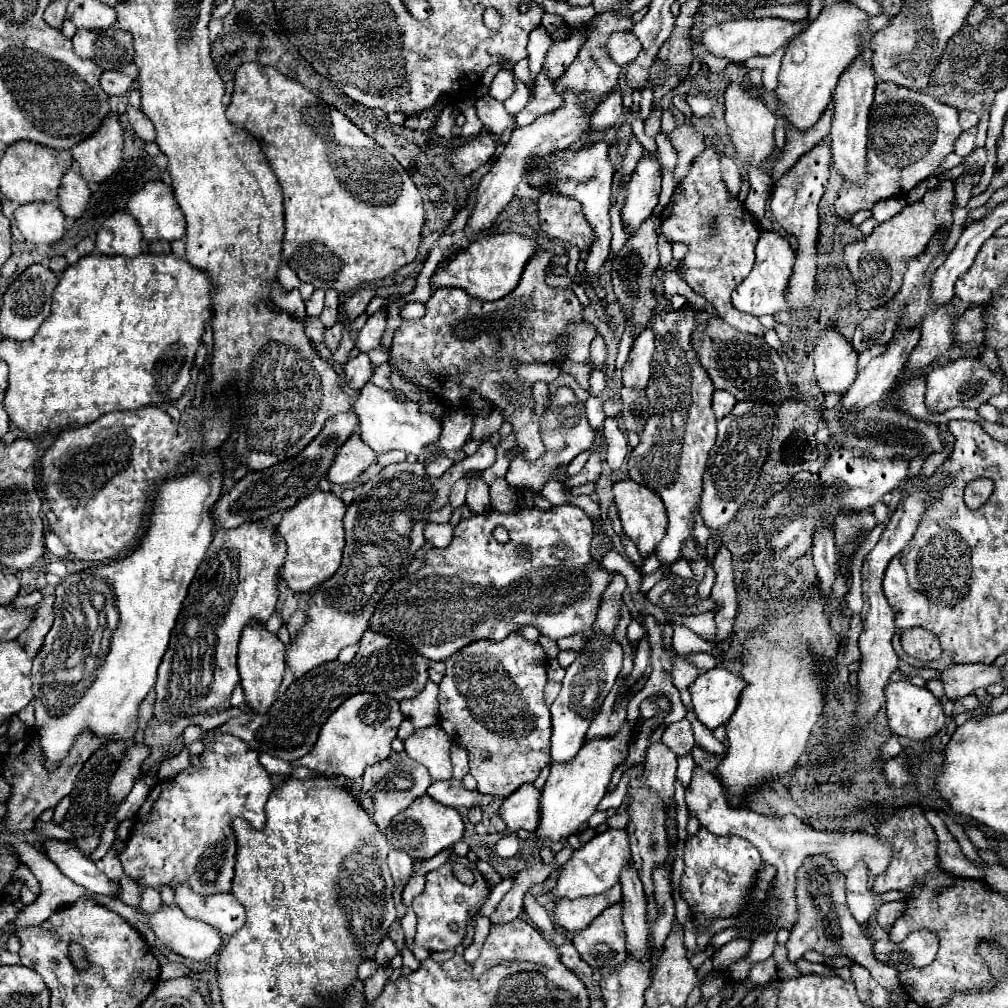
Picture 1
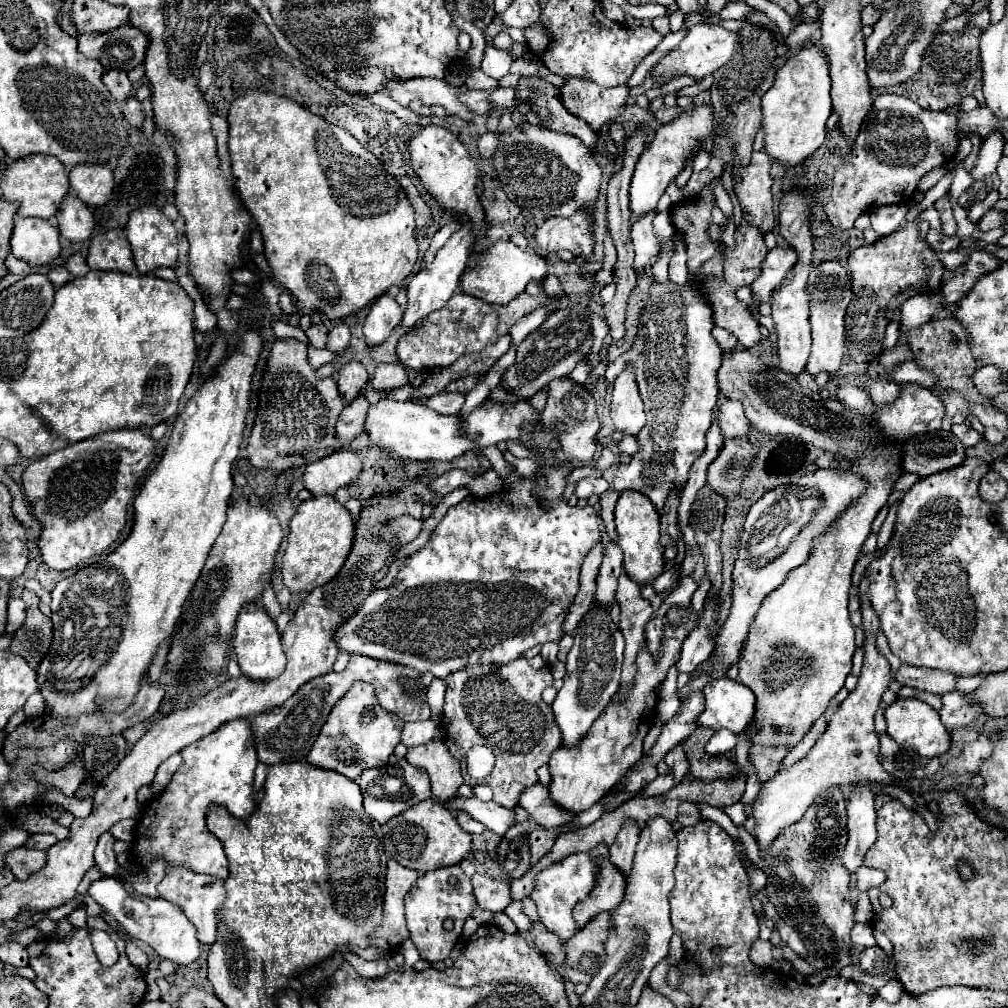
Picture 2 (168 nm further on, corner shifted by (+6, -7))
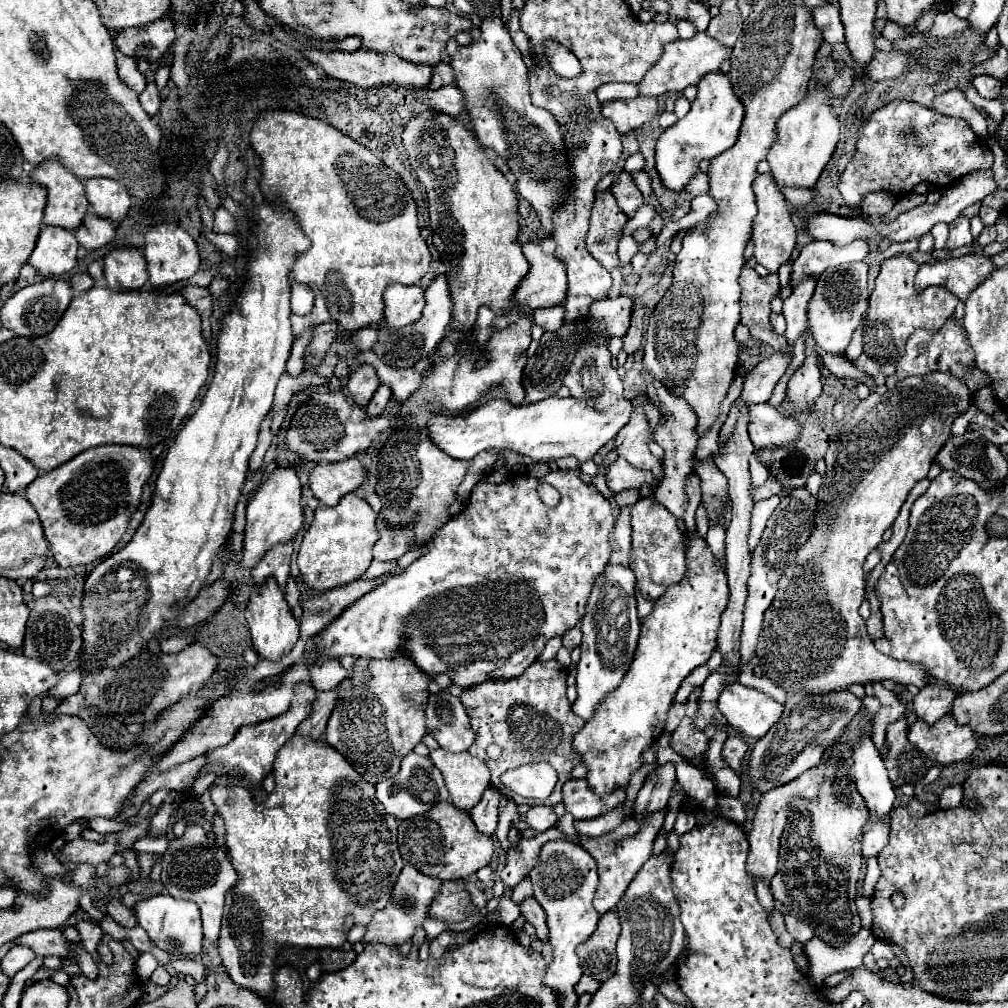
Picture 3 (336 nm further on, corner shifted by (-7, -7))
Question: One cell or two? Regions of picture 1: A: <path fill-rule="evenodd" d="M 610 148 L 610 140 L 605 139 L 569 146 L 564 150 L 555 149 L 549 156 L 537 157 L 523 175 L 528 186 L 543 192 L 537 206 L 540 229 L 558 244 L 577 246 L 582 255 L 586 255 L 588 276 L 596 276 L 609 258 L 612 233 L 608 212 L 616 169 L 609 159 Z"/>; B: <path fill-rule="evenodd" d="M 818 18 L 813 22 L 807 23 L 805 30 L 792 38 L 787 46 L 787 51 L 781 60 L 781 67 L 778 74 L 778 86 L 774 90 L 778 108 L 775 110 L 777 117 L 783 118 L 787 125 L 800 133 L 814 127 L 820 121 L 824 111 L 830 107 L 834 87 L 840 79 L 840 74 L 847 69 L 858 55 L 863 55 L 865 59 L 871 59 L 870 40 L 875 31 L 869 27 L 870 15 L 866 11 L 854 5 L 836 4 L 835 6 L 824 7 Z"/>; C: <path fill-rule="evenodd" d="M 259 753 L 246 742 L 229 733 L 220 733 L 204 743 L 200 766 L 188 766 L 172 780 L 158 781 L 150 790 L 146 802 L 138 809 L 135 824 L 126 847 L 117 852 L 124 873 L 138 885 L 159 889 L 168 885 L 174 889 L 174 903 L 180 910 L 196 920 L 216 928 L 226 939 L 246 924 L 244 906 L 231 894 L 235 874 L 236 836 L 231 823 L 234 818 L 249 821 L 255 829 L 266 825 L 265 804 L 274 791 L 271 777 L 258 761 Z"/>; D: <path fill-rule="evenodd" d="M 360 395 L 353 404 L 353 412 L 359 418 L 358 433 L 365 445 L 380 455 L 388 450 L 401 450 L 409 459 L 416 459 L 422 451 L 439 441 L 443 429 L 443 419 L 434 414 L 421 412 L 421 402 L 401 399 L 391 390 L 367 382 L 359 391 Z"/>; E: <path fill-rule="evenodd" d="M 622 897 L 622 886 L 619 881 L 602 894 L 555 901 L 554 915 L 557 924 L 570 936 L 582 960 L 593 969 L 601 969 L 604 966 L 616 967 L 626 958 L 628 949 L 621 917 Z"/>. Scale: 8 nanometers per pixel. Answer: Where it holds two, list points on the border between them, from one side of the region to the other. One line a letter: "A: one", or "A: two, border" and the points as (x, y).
A: two, border (543, 192), (560, 193), (572, 197), (579, 203), (594, 237), (586, 254)
B: one
C: two, border (173, 888), (178, 883), (186, 882), (197, 893), (206, 895), (217, 892), (230, 893)
D: one
E: two, border (620, 903), (609, 905), (585, 927), (570, 936)

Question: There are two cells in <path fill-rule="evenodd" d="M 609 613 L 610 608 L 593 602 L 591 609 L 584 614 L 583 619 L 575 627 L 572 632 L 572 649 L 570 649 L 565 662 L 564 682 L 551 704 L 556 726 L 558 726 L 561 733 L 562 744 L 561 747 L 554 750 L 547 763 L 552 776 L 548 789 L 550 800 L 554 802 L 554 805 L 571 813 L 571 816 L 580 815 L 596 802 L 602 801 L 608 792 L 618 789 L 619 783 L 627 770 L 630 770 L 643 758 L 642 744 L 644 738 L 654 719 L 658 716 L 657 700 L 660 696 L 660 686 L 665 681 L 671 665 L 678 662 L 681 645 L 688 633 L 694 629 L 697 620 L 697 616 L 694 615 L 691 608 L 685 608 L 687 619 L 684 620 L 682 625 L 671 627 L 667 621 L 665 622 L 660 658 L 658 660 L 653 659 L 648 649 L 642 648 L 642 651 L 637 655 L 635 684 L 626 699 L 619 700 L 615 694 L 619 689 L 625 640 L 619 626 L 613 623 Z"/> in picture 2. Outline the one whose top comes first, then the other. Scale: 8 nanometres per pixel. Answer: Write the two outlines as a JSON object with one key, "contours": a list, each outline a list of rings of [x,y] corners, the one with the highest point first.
{"contours":[[[[593,602],[572,632],[573,644],[565,662],[564,682],[551,704],[562,737],[561,746],[578,745],[618,692],[625,640],[609,613],[610,608]]],[[[685,608],[687,619],[679,627],[671,627],[665,622],[660,658],[653,659],[647,648],[637,655],[637,673],[635,684],[626,699],[619,700],[617,696],[607,705],[598,719],[594,720],[592,728],[584,739],[574,747],[558,747],[550,756],[551,783],[548,786],[550,800],[560,809],[564,809],[571,816],[580,815],[592,807],[596,802],[603,800],[608,792],[618,789],[621,779],[627,770],[643,758],[642,744],[649,727],[653,724],[657,714],[657,700],[660,696],[660,686],[665,681],[671,665],[678,662],[680,649],[688,633],[694,629],[697,616],[691,608]]]]}

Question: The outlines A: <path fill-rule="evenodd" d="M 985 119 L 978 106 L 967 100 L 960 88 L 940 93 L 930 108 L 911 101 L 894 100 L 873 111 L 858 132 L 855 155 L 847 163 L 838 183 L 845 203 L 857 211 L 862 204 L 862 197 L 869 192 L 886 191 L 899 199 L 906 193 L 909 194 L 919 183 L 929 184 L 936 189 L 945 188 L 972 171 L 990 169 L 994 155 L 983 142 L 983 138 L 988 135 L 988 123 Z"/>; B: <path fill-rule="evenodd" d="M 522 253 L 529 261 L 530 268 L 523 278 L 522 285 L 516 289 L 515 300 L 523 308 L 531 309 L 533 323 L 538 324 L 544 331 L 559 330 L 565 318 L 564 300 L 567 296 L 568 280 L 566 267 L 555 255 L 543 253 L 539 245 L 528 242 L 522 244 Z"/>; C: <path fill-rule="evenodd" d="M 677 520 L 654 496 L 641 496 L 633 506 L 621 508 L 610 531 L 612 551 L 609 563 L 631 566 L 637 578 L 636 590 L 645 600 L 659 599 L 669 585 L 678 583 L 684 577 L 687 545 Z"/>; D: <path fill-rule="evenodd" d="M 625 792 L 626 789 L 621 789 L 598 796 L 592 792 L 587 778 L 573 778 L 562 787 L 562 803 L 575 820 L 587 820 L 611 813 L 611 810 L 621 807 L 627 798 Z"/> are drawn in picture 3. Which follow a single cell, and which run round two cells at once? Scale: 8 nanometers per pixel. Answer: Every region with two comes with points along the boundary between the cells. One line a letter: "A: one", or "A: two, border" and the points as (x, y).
A: two, border (930, 108), (941, 114), (963, 118), (982, 139)
B: two, border (563, 304), (554, 304), (532, 310)
C: two, border (631, 506), (629, 509), (631, 526), (630, 564)
D: one

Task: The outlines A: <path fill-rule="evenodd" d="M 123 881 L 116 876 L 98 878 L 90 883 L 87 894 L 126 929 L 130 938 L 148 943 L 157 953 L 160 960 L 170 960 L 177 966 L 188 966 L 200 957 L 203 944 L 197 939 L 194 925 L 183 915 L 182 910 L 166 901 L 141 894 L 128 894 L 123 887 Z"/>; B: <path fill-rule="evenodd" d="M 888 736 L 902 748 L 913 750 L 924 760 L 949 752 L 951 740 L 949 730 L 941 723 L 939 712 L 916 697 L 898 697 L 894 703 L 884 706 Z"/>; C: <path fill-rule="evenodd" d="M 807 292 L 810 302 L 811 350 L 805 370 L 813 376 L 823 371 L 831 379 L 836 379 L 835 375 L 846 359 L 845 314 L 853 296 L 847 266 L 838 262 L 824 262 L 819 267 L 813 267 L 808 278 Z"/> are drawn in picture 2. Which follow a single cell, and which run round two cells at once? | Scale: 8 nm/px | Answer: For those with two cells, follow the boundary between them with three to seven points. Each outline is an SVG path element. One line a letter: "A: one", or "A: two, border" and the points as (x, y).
A: one
B: one
C: one

